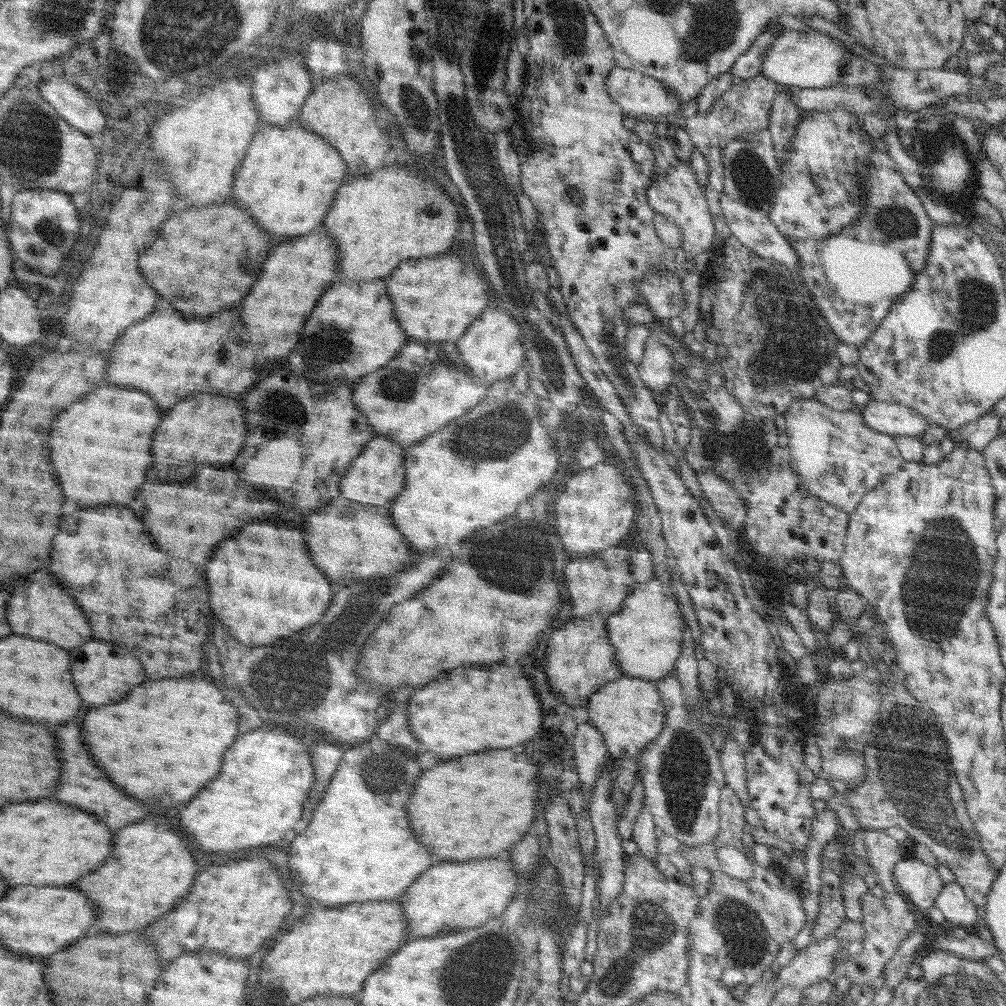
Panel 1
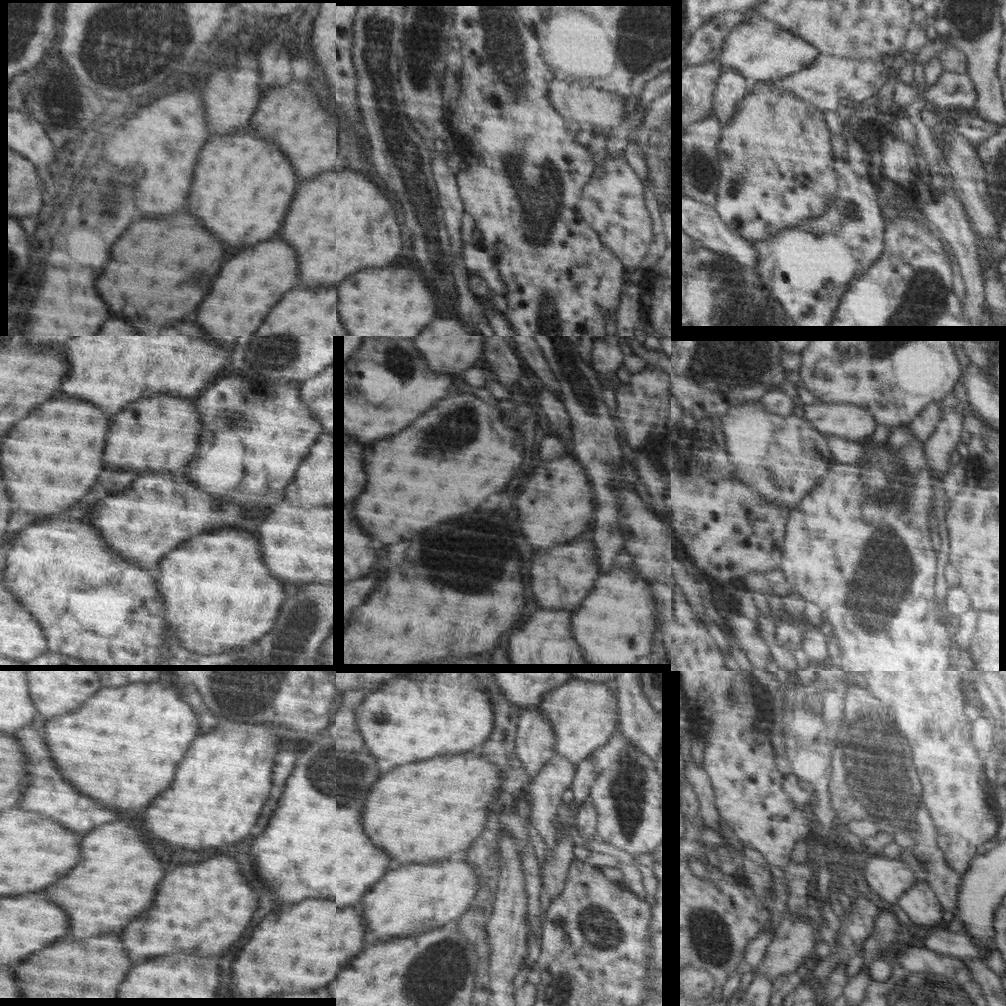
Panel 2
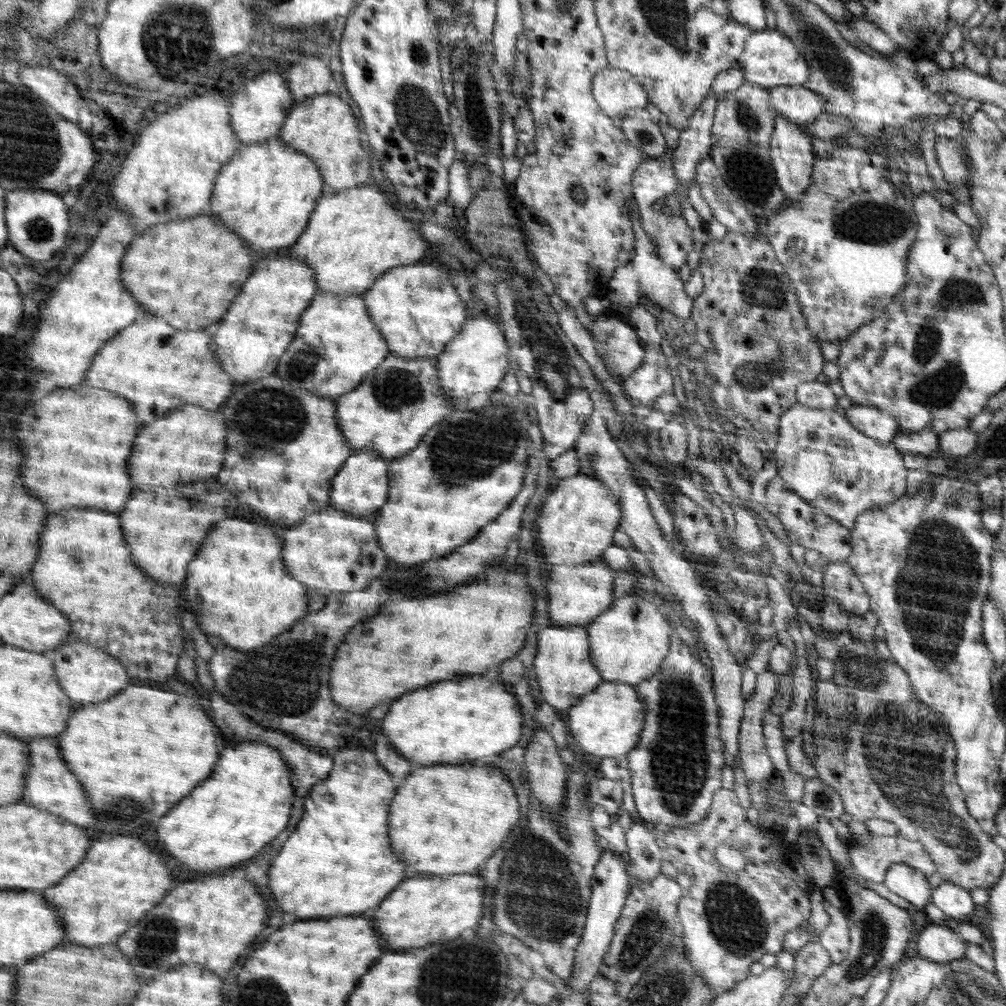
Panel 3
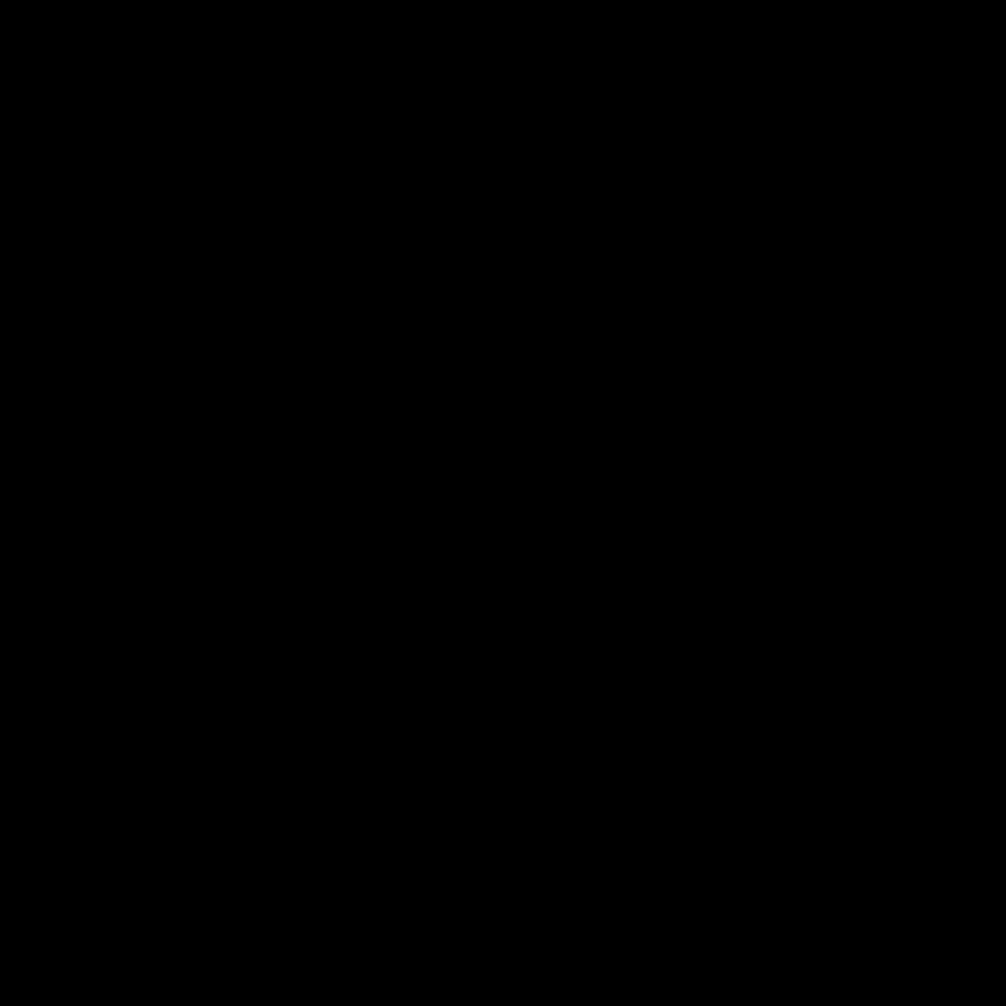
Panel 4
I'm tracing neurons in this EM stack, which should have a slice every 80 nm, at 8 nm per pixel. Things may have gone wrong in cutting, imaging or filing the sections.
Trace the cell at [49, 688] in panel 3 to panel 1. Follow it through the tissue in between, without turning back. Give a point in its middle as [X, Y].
[32, 681]

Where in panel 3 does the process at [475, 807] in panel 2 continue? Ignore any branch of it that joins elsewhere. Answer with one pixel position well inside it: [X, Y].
[446, 819]

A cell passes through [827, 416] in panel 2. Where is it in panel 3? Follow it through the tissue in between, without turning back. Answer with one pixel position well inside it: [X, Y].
[879, 425]

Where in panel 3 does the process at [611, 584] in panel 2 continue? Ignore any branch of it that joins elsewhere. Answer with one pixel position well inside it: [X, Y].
[629, 642]

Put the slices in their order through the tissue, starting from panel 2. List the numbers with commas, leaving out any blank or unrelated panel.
2, 1, 3

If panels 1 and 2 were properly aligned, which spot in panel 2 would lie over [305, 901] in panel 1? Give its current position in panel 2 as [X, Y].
[259, 906]

